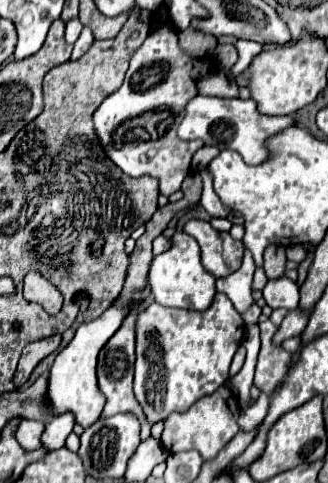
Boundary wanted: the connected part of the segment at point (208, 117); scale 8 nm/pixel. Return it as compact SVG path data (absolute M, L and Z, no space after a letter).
M197 94L185 106L185 116L177 128L177 136L181 140L199 138L209 146L217 148L231 148L237 150L245 162L261 164L267 160L265 140L293 124L293 116L267 116L257 110L255 100L241 100L241 98L217 98L217 96L201 96Z

